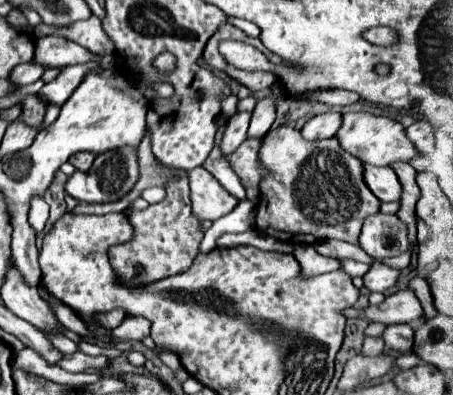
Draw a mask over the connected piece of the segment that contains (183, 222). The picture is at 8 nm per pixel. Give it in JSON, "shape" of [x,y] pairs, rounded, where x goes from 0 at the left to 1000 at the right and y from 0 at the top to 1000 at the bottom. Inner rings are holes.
{"shape":[[[375,425],[384,451],[366,461],[366,501],[353,516],[327,522],[322,532],[291,532],[287,562],[296,572],[296,608],[269,623],[243,628],[243,663],[278,719],[327,719],[380,694],[415,684],[433,643],[442,638],[446,587],[442,557],[424,552],[419,537],[419,471],[415,441],[393,425]]]}

